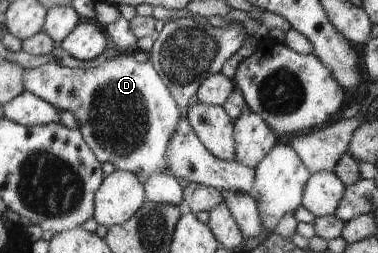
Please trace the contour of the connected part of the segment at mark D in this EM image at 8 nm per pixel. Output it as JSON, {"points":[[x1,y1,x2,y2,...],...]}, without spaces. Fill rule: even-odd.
{"points":[[119,52,114,59,87,69,66,68,54,61,34,69,25,68,23,89,51,103,57,109,71,111,79,131,97,159,102,164,111,163,115,170,125,170,134,174,143,171,149,176,165,171,167,143,175,135,181,117,185,116,175,103,171,91,165,87,159,72,148,61,140,63,129,53]]}

